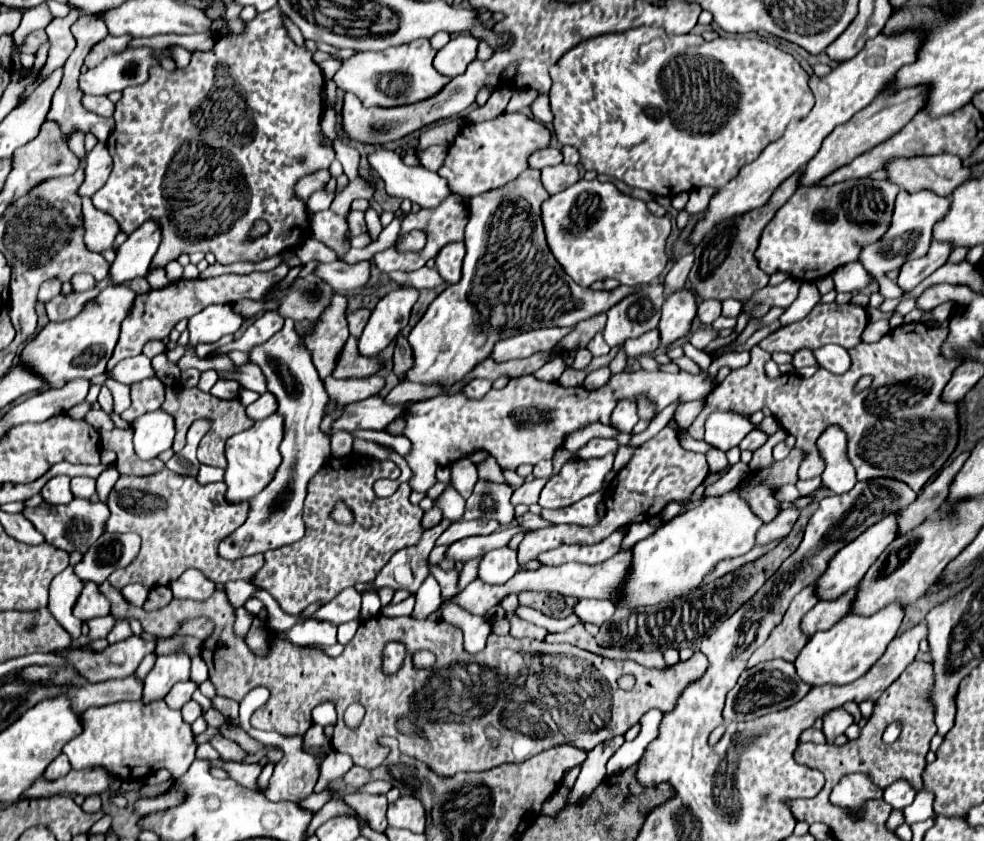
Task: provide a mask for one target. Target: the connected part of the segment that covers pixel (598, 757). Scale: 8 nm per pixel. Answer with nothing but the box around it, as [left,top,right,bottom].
[562,736,624,802]

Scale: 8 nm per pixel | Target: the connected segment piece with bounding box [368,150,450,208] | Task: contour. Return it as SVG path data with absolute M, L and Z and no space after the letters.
M376 150L368 154L368 162L384 180L388 196L410 200L422 208L432 208L450 194L448 184L444 184L436 172L430 172L422 166L406 166L402 156L392 150Z

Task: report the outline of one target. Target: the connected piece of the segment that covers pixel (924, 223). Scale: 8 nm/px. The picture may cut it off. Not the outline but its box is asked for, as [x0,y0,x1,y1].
[858,190,950,282]

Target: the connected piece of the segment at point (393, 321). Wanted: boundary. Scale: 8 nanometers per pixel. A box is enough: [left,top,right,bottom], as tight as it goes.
[360,284,420,356]

